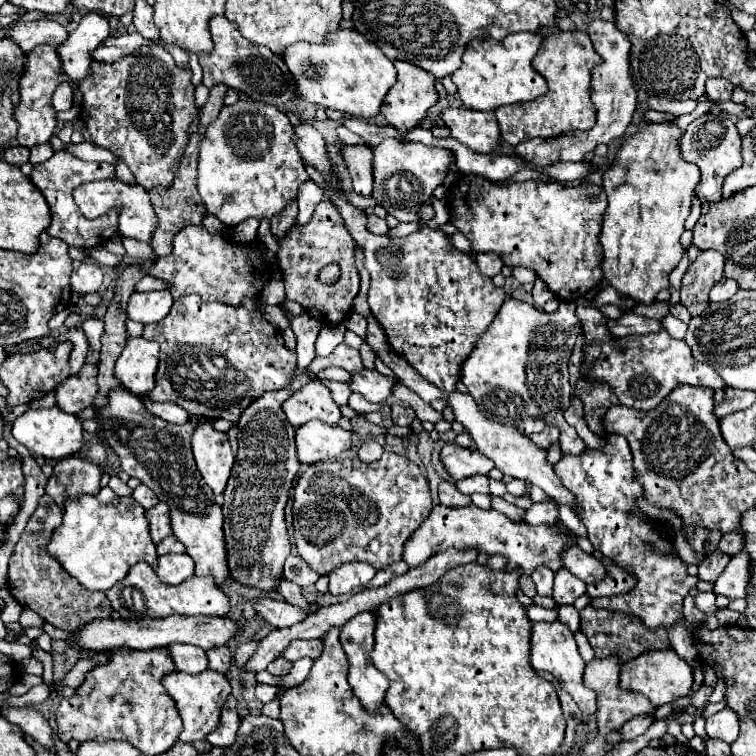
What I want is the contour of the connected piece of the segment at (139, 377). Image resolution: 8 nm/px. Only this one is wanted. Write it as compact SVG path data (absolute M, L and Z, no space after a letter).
M128 337L114 369L118 381L138 395L150 391L154 387L158 353L160 347L156 341L148 341L144 337Z

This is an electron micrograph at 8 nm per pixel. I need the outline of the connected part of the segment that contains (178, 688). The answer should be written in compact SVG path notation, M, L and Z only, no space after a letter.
M202 671L200 675L188 675L188 673L172 673L164 677L164 687L170 693L170 697L176 701L176 707L180 711L180 717L184 721L184 729L180 733L180 741L198 741L206 739L216 725L220 725L220 709L228 695L232 693L232 687L228 679L222 673L216 671Z

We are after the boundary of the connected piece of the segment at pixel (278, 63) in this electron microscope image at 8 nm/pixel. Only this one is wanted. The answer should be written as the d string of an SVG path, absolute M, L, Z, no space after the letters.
M212 17L210 31L214 49L210 55L200 55L200 65L204 69L202 83L208 89L224 83L226 87L236 89L254 101L276 105L278 109L284 109L300 99L296 97L296 81L292 81L292 73L288 73L288 65L284 65L284 59L280 55L274 55L272 51L268 51L268 47L260 47L244 39L238 27L226 17Z

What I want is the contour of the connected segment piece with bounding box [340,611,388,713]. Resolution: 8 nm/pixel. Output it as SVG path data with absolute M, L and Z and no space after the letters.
M368 611L368 613L358 613L356 617L352 617L348 621L348 625L344 625L340 629L340 643L348 655L350 661L350 673L348 673L348 683L352 685L356 697L360 699L362 707L368 713L376 713L382 705L384 705L384 697L388 691L388 679L384 677L384 673L380 673L370 659L370 651L374 647L374 631L376 631L376 613Z

